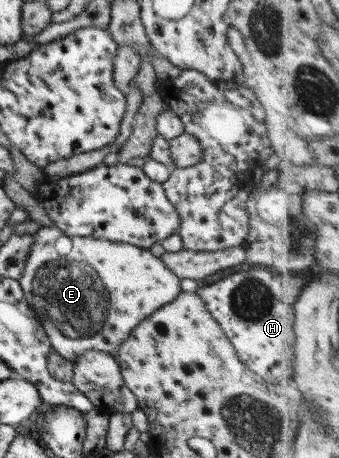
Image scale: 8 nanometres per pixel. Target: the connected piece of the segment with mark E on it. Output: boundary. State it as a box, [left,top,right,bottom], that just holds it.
[17,225,180,363]

